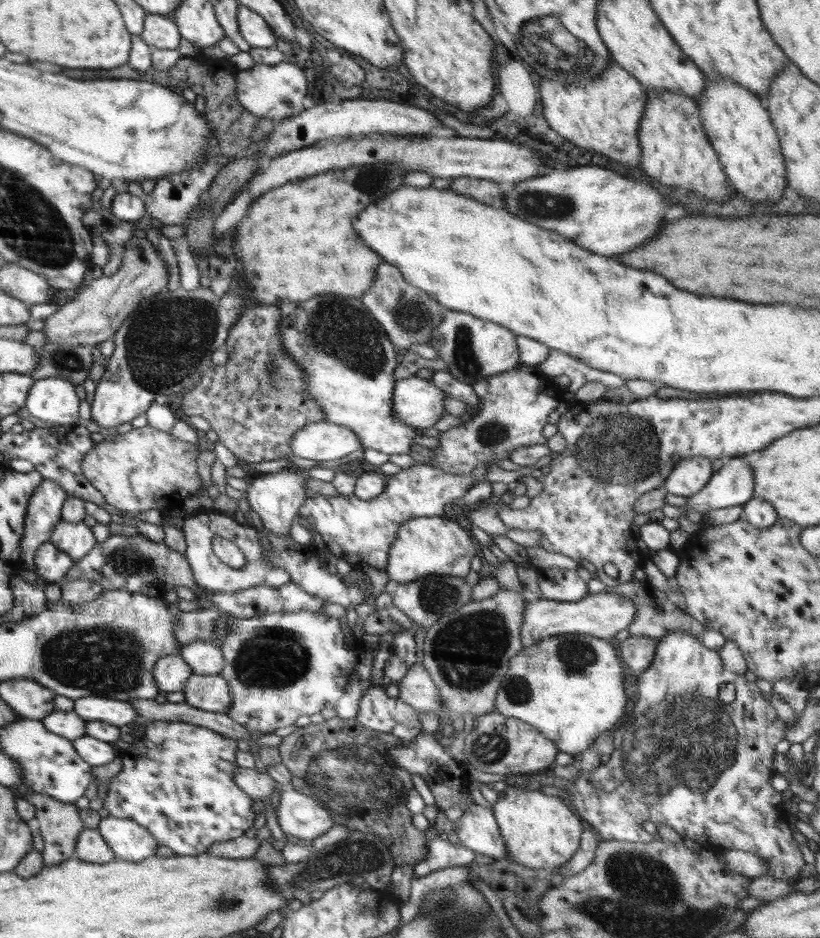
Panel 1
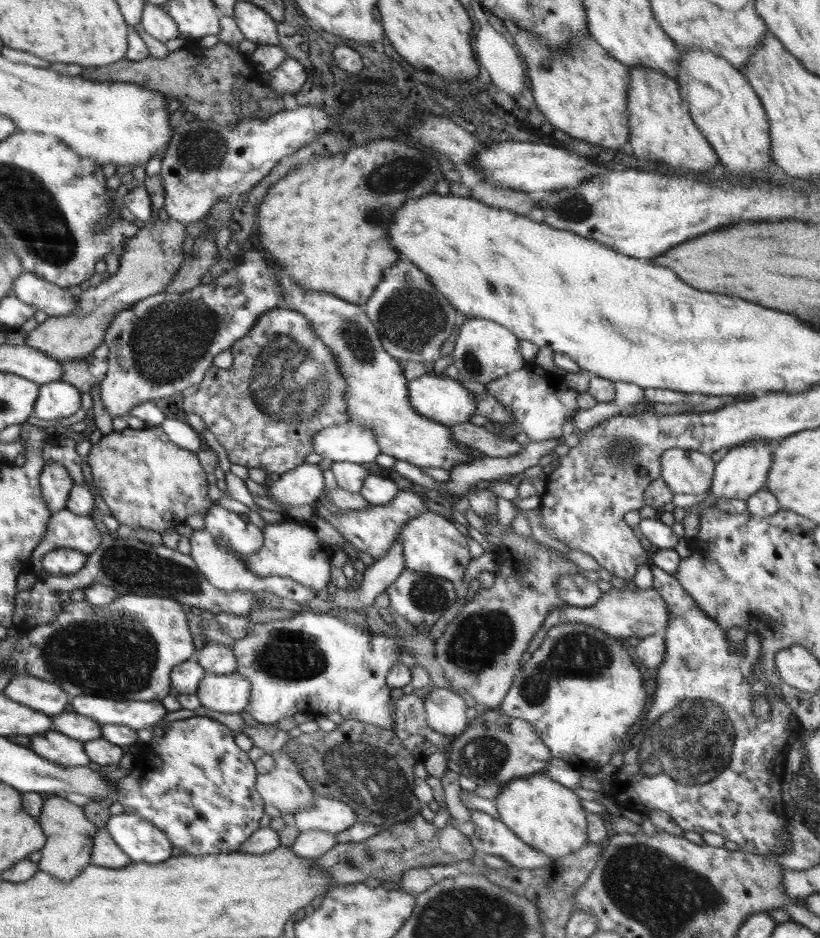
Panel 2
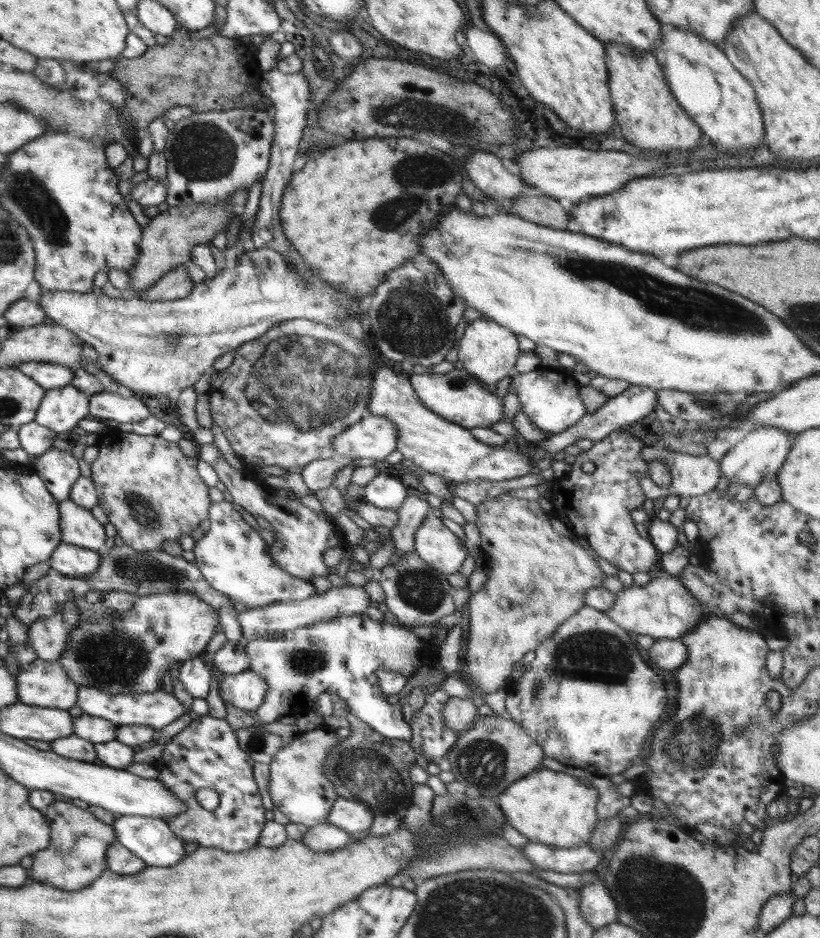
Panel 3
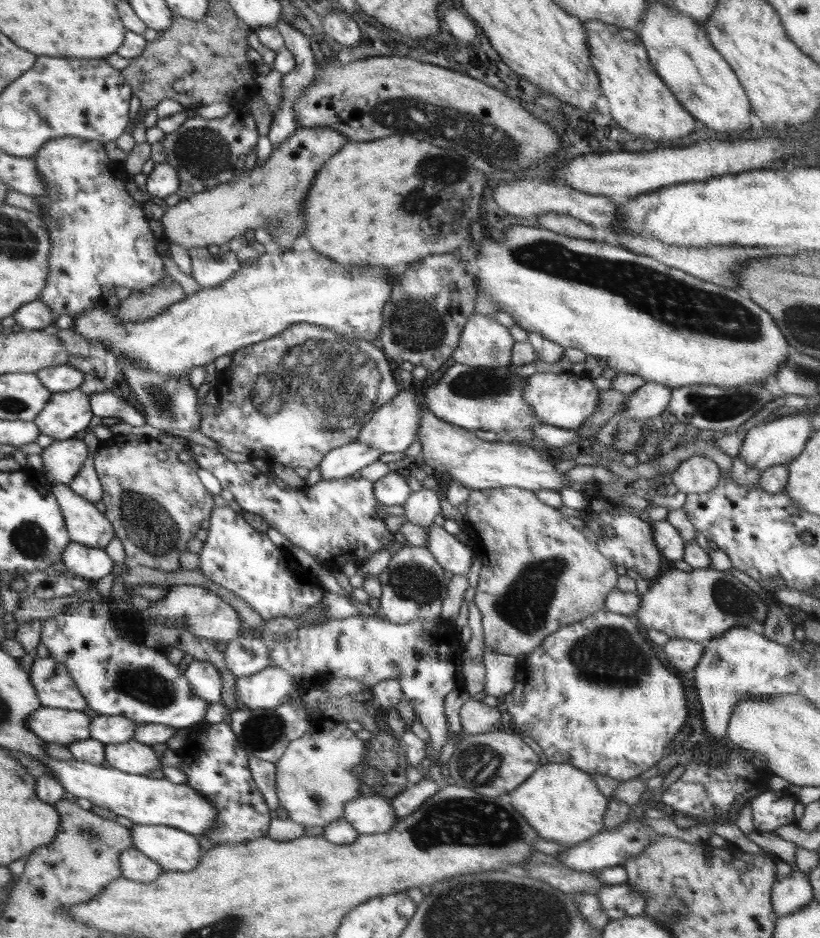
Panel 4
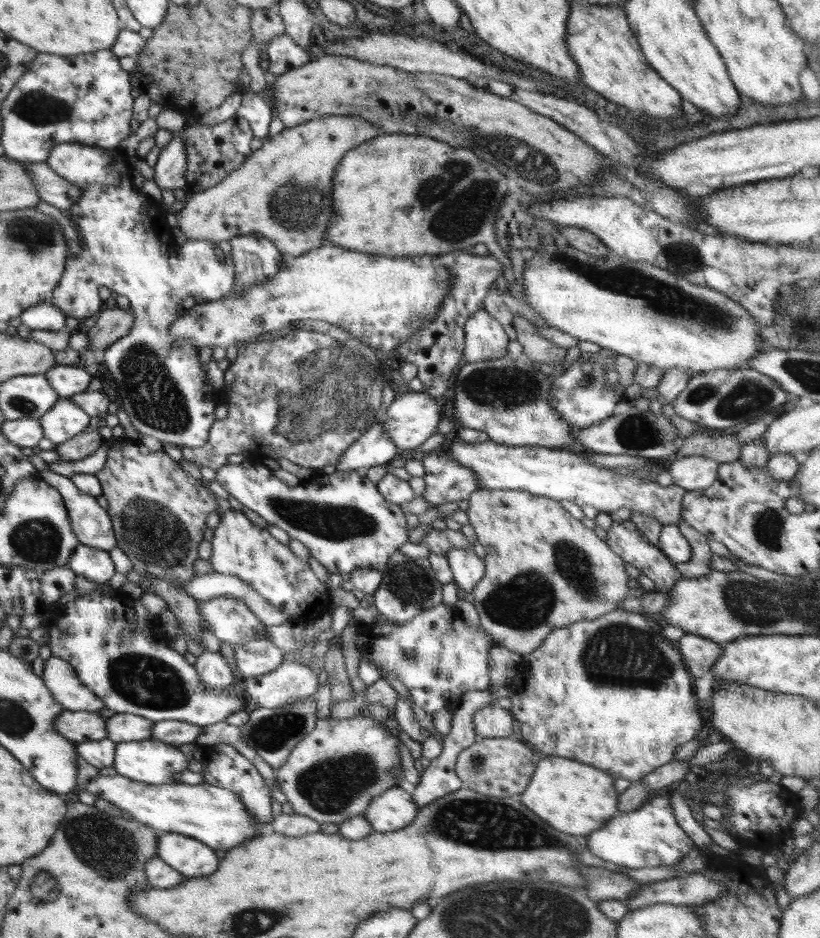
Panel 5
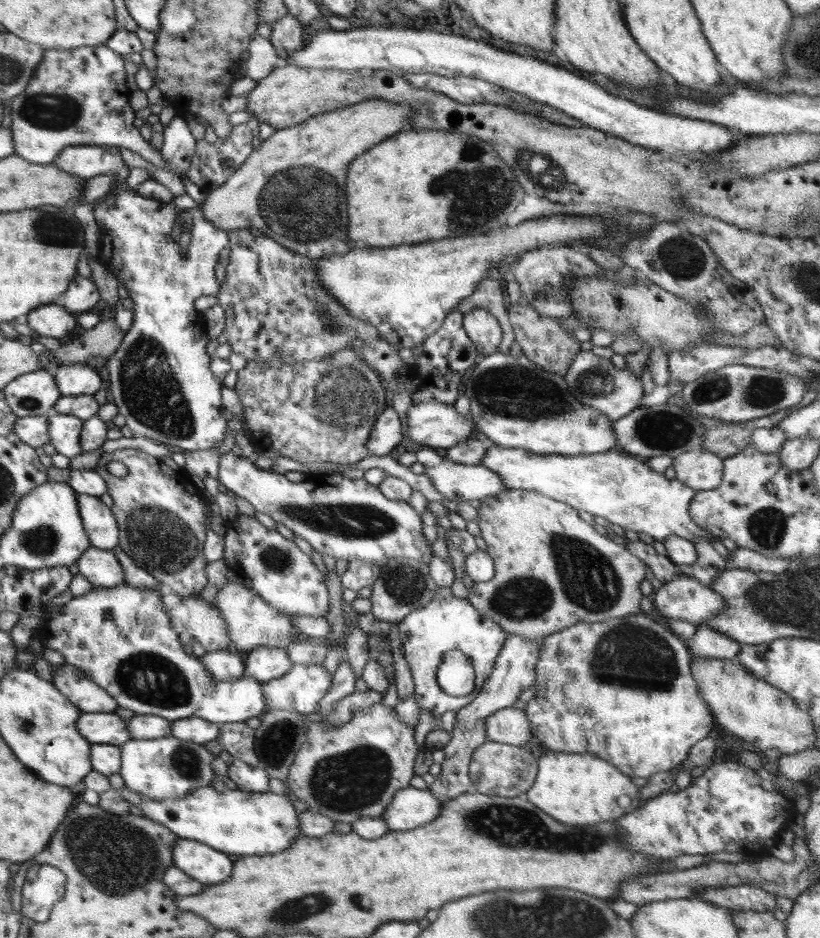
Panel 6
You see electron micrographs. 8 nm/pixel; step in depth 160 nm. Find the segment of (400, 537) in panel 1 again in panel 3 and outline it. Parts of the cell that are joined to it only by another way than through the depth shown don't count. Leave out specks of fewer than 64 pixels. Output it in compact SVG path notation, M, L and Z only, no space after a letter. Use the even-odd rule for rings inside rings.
M431 512L416 529L413 550L426 564L446 575L457 573L464 562L470 559L464 542L456 537L448 527L444 526L441 519L436 518Z

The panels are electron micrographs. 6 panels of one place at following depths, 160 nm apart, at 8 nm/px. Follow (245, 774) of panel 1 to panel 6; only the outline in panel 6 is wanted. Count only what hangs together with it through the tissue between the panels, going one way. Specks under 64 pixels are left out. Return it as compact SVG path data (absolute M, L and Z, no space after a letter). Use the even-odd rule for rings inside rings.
M377 702L367 709L358 711L353 715L352 720L348 721L344 726L340 728L326 728L324 724L319 722L312 722L309 724L308 731L303 737L305 743L299 748L299 751L296 753L295 759L292 761L292 764L289 768L289 773L286 778L291 796L293 798L299 798L306 803L307 810L312 812L318 812L331 818L334 821L338 822L348 822L352 823L354 820L364 817L380 817L384 814L389 802L393 799L393 796L403 788L410 786L410 779L415 775L414 773L414 760L418 752L423 748L423 746L418 746L414 738L415 727L407 726L402 722L399 722L394 708L388 708L382 705L381 702Z

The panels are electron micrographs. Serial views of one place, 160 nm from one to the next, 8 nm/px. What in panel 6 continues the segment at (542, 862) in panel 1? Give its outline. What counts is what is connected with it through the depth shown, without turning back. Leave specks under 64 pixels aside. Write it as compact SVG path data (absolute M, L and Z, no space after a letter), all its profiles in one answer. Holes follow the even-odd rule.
M549 751L537 759L537 775L534 784L525 792L528 802L535 804L542 812L550 814L554 820L564 824L598 824L606 820L615 820L642 806L639 788L631 781L632 777L622 774L617 766L592 754Z

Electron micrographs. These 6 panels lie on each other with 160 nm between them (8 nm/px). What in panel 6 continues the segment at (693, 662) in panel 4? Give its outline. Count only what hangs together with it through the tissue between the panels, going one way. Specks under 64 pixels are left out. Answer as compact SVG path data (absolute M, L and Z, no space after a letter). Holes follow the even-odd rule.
M707 624L698 626L692 638L684 639L691 656L699 658L726 658L735 660L742 644L721 632L716 632Z

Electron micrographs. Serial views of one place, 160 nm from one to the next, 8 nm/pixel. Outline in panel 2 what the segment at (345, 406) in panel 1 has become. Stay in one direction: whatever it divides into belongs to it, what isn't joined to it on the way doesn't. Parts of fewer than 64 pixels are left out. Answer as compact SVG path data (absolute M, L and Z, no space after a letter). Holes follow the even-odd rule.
M280 274L279 283L284 297L280 306L295 310L308 318L314 334L329 347L333 357L337 359L337 365L347 384L345 401L348 418L373 430L380 453L422 468L447 471L478 460L468 452L472 448L456 442L449 425L423 417L410 406L409 380L404 378L403 363L384 350L377 328L361 309L361 305L327 292L302 290L286 274Z

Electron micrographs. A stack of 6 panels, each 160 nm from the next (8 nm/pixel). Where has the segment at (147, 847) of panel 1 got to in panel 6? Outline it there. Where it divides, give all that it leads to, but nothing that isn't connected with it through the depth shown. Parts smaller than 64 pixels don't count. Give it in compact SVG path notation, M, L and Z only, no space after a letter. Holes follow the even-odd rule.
M178 839L173 846L171 859L176 868L205 885L224 882L232 874L230 856L203 842Z

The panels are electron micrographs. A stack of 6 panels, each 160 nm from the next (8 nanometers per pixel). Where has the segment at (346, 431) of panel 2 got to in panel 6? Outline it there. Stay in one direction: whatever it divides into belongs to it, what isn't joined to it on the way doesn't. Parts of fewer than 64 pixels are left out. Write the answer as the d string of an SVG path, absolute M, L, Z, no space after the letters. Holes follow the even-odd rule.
M437 400L413 403L406 418L408 437L421 447L450 449L456 444L472 439L472 430L477 430L470 413L460 415L454 404Z

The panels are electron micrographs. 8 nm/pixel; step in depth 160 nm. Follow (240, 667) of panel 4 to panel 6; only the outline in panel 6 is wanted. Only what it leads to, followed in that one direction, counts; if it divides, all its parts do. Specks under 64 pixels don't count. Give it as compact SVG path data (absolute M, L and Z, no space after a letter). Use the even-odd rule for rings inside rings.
M272 645L254 647L243 653L246 677L269 681L286 674L293 662L284 648Z

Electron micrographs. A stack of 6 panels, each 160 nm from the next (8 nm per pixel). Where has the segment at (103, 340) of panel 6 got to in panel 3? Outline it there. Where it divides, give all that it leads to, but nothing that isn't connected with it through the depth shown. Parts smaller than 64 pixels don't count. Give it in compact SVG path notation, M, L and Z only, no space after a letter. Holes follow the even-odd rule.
M179 265L171 272L167 272L160 280L151 284L150 288L139 292L138 298L149 301L176 300L189 295L193 285L190 274L184 265Z

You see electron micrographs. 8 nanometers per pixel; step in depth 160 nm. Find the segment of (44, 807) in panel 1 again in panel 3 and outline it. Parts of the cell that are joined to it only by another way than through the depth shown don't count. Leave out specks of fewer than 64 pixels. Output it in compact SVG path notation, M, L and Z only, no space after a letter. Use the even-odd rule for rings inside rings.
M54 801L46 807L50 822L54 822L54 842L33 855L30 881L46 883L63 891L85 889L108 869L106 852L117 841L116 829L96 819L87 809L76 808L70 801Z

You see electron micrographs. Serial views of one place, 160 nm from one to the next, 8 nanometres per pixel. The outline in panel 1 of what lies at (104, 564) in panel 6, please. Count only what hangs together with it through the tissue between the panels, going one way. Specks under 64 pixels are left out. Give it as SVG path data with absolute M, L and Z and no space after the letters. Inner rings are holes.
M45 542L38 547L34 562L38 574L47 581L48 584L58 582L69 572L69 568L75 563L68 554L58 550L57 546L50 542Z

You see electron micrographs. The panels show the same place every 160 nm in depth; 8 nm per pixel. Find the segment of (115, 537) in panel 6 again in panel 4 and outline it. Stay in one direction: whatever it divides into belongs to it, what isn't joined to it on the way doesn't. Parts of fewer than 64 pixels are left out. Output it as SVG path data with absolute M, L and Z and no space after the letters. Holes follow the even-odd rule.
M57 485L54 490L72 542L103 549L116 534L107 516L68 485Z

